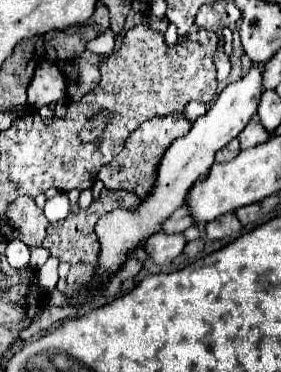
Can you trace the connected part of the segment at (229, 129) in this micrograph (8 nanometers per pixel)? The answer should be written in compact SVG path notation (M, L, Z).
M254 66L242 80L228 84L220 92L214 106L210 106L210 110L192 124L192 130L186 136L180 136L178 140L174 140L174 144L170 144L170 148L166 150L166 154L158 164L154 188L150 188L148 196L140 200L136 208L116 208L96 222L96 236L100 240L98 266L92 278L76 294L68 296L70 304L86 304L92 298L96 298L102 292L102 288L110 282L110 278L120 272L128 256L136 248L140 246L144 248L146 240L162 230L162 224L170 218L170 214L184 204L190 188L208 176L210 166L214 164L214 154L220 148L224 148L232 138L236 138L244 130L248 120L256 114L260 96L262 96L262 68Z

